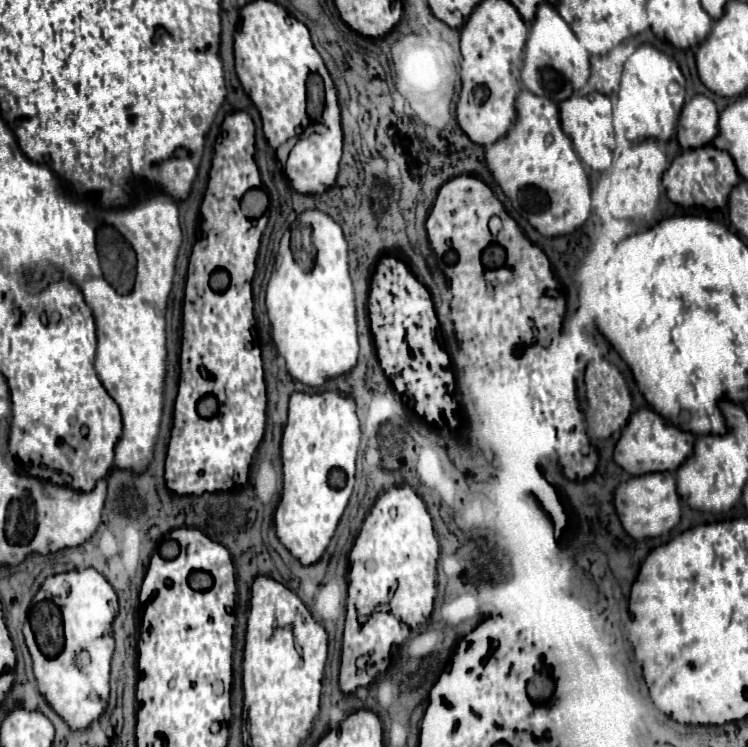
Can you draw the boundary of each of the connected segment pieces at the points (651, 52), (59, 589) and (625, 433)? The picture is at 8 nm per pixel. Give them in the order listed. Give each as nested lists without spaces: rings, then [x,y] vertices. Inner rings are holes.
[[[642,44],[622,68],[618,100],[614,106],[614,122],[624,128],[630,142],[654,138],[666,142],[676,132],[676,120],[684,104],[684,76],[678,62],[656,48],[654,44]]]
[[[86,568],[48,576],[32,598],[32,604],[40,600],[52,600],[60,608],[64,622],[64,648],[58,656],[48,658],[40,648],[36,648],[36,640],[27,621],[23,627],[23,635],[33,661],[33,672],[36,674],[40,692],[54,708],[54,712],[70,728],[82,730],[100,718],[108,702],[110,658],[114,652],[114,638],[110,628],[114,616],[118,614],[118,598],[114,588],[98,570]]]
[[[640,408],[630,416],[626,428],[622,430],[620,440],[616,442],[614,462],[620,464],[632,476],[676,470],[692,454],[692,446],[694,446],[694,436],[690,432],[682,432],[676,426],[668,424],[660,414],[648,408]]]

